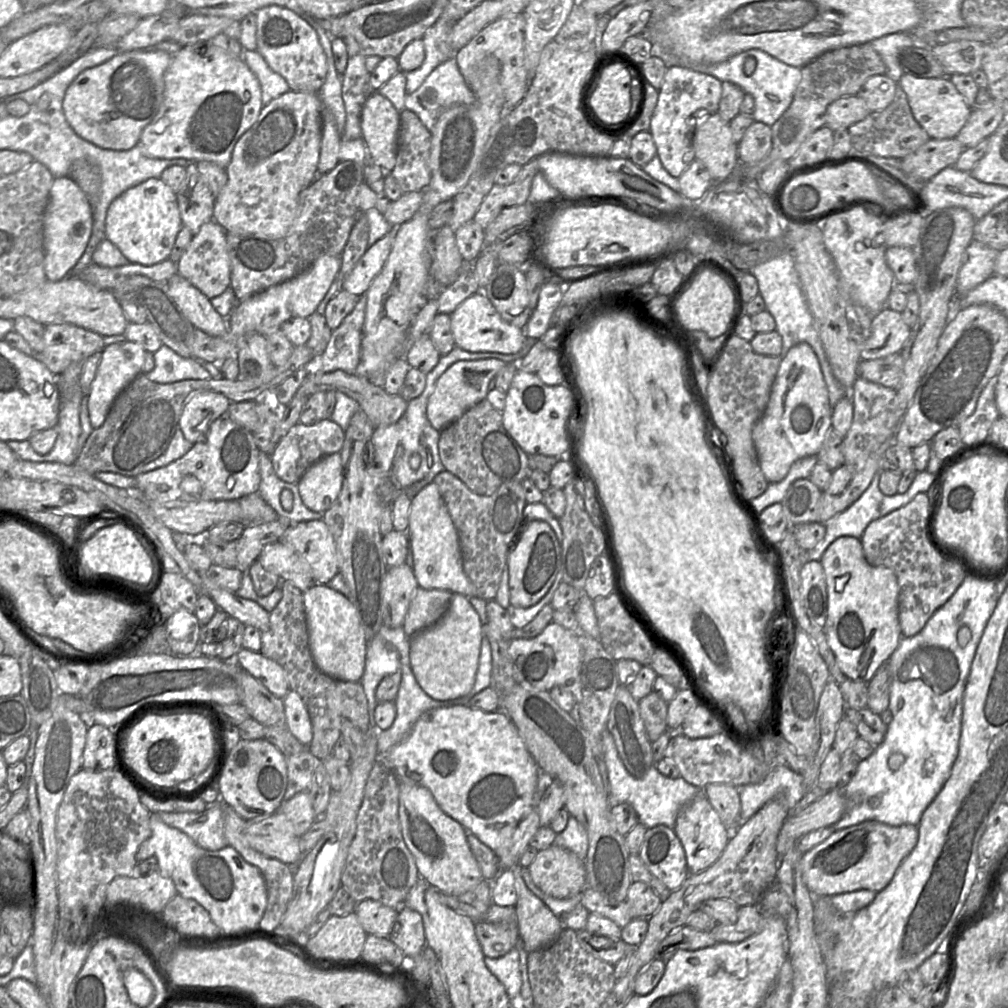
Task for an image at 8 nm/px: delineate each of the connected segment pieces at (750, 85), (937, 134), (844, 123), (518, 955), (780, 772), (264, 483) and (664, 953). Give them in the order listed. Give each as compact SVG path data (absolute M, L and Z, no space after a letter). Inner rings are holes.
M750 49L741 52L735 56L732 56L731 58L723 62L719 62L721 63L721 65L713 71L695 69L695 67L691 65L678 65L683 62L692 61L690 61L686 57L675 56L665 51L655 51L655 56L661 58L667 65L667 68L672 66L681 66L697 72L711 75L719 79L721 82L728 81L738 85L745 93L751 94L754 98L755 110L752 115L753 120L757 122L762 122L770 127L782 116L782 114L788 109L788 107L792 103L795 91L802 77L802 68L785 64L784 62L759 49ZM753 55L757 55L757 57L753 57L755 58L757 65L755 71L751 75L749 75L745 73L744 61L746 56ZM740 61L742 64L741 68L743 74L740 70ZM735 68L739 68L739 71L730 72L731 69Z
M904 74L897 84L907 95L913 117L931 139L955 138L966 124L972 108L965 103L949 77L916 78Z
M857 95L844 96L832 102L826 109L825 126L832 131L848 129L871 113L866 102Z
M521 939L517 946L500 958L485 957L489 971L502 983L510 1000L521 994L523 999L532 999L528 976L528 952Z
M784 765L775 767L763 781L757 784L749 784L736 788L738 788L741 801L740 822L746 822L749 820L766 803L774 799L780 800L785 806L787 806L789 815L789 810L794 809L807 793L802 775Z
M261 451L259 473L258 493L275 510L279 518L287 520L290 524L322 520L323 513L311 511L302 502L298 484L282 481L273 469L271 456Z
M684 926L671 933L660 943L657 948L656 959L661 959L667 964L677 951L695 951L716 944L717 941L710 932L698 931Z

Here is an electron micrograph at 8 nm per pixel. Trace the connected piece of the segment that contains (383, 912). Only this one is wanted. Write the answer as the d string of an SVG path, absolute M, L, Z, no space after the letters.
M364 900L356 904L355 914L368 935L388 938L398 917L398 909L379 901Z

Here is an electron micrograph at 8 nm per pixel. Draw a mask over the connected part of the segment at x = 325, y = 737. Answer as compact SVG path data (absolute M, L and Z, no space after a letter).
M284 580L281 591L281 600L269 613L269 629L261 632L260 653L285 670L290 690L301 696L313 728L313 739L308 750L316 758L324 760L332 755L336 742L342 736L341 726L344 720L351 721L363 734L370 728L367 697L361 681L337 680L317 668L309 648L304 593L287 580Z

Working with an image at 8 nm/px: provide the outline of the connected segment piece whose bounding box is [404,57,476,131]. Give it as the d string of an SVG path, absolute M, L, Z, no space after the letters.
M452 57L435 68L418 89L406 95L404 107L413 111L430 131L443 110L475 101L475 94L466 84L455 57Z

